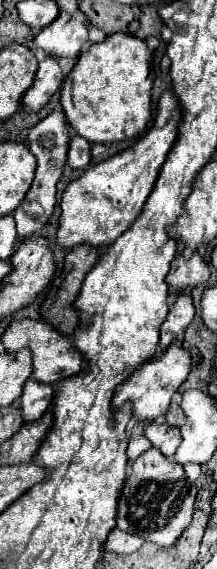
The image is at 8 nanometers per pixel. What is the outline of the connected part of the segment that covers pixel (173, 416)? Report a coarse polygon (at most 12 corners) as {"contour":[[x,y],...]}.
{"contour":[[172,400],[168,412],[164,414],[170,426],[182,426],[186,416],[178,400]]}

